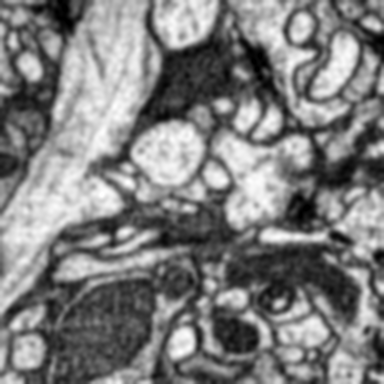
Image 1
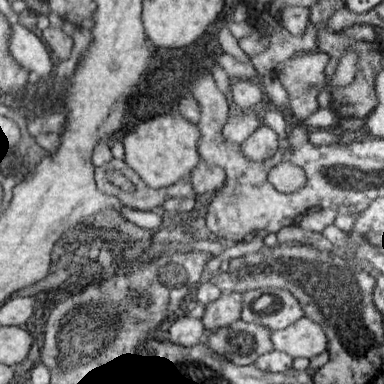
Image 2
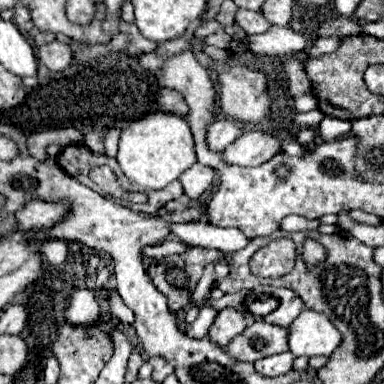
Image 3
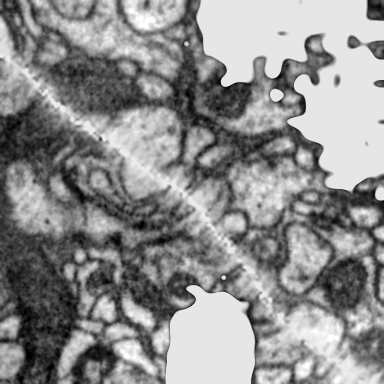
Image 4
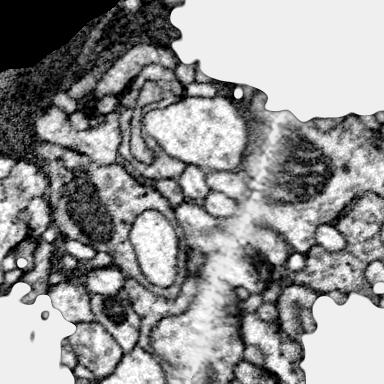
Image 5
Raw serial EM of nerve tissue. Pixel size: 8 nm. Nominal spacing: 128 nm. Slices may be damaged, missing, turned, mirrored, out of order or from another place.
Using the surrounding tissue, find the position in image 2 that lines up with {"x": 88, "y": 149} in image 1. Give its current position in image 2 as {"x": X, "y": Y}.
{"x": 90, "y": 144}

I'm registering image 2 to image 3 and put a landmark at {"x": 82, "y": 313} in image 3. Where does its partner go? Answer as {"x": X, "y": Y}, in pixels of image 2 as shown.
{"x": 77, "y": 308}

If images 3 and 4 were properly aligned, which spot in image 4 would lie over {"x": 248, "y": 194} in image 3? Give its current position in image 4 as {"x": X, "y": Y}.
{"x": 240, "y": 188}

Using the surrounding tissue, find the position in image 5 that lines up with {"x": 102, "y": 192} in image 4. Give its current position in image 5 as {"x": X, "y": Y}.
{"x": 143, "y": 112}

